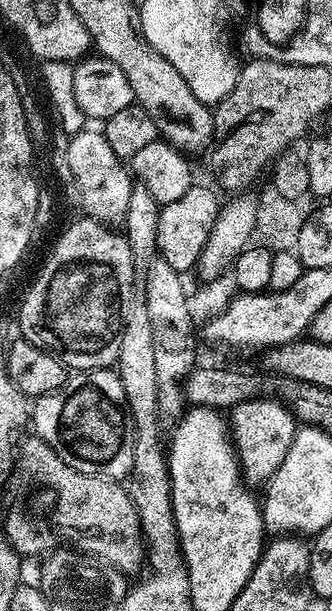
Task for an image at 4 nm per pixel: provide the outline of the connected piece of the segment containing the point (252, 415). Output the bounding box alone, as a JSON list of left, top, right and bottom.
[230,395,298,483]

